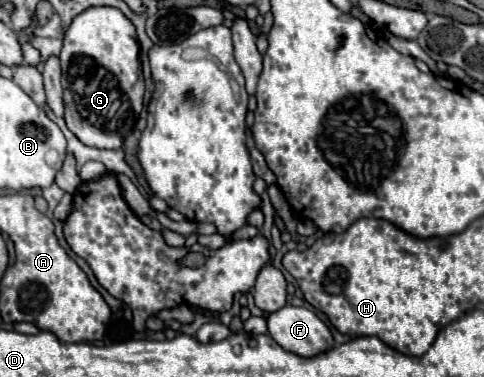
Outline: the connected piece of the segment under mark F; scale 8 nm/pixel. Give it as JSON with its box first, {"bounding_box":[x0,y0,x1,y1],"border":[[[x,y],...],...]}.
{"bounding_box":[267,306,335,356],"border":[[[283,306],[267,316],[267,326],[277,344],[299,356],[317,356],[335,344],[327,324],[307,308]]]}

